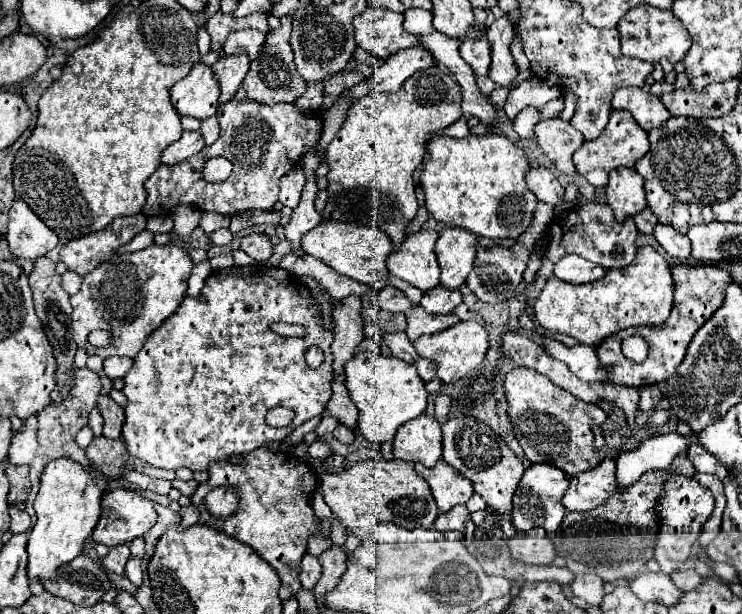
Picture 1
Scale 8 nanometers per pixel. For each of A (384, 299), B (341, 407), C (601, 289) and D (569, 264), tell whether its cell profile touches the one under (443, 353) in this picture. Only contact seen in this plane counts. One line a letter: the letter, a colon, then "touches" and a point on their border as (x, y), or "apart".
A: apart
B: apart
C: apart
D: apart

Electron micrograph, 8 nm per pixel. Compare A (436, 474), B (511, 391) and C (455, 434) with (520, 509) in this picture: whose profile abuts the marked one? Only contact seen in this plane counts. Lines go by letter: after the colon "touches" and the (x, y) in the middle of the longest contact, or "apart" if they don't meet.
A: apart
B: touches (551, 464)
C: touches (515, 491)

